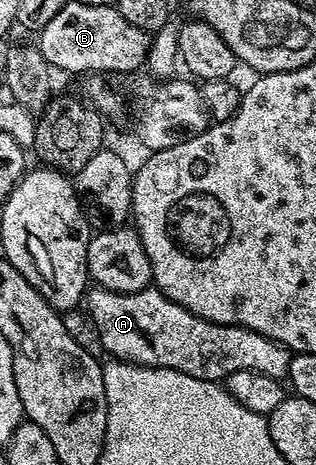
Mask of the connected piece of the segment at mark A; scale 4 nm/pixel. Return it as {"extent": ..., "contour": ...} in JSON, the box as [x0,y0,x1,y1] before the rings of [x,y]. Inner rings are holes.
{"extent":[85,287,293,382],"contour":[[[154,287],[140,293],[114,293],[108,289],[92,288],[85,297],[85,309],[100,332],[104,354],[148,369],[172,369],[193,375],[202,381],[222,382],[237,371],[260,373],[270,377],[286,378],[293,356],[290,349],[252,329],[240,325],[218,325],[193,315],[185,307],[173,303]]]}

